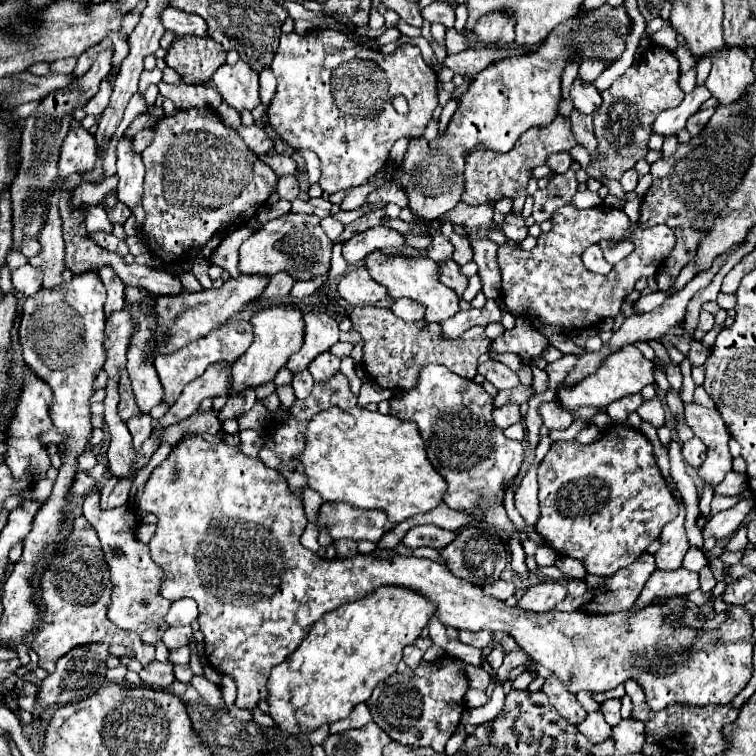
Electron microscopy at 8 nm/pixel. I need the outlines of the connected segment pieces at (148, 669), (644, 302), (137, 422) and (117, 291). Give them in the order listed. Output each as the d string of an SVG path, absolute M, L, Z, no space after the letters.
M120 657L120 663L126 665L130 671L136 671L140 675L140 679L150 685L150 687L160 687L166 689L174 683L174 671L172 671L172 663L160 663L160 661L152 661L150 665L140 665L134 657Z
M656 291L656 293L652 293L652 295L642 295L642 297L634 303L634 313L652 311L652 309L656 309L666 297L668 297L668 293L662 293L662 291Z
M132 417L126 421L128 429L130 429L130 435L132 435L132 443L134 443L134 449L140 449L140 445L146 441L148 433L152 433L152 417Z
M104 267L98 273L100 273L100 279L102 279L102 283L108 291L108 299L106 299L106 305L104 305L106 315L120 311L124 307L124 283L120 281L120 277L110 267Z

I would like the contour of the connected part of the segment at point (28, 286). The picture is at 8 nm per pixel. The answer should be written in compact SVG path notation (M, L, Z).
M24 265L24 267L18 267L16 271L12 271L14 289L24 293L26 297L30 297L42 289L42 277L44 277L42 271L34 269L32 265Z

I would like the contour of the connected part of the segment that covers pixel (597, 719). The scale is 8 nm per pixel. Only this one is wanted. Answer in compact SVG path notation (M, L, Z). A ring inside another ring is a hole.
M600 711L588 713L584 723L578 725L580 733L590 741L590 743L602 743L612 735L612 727L604 721L604 715Z

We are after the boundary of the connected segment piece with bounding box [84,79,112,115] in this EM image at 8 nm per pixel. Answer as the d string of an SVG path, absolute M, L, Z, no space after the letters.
M104 79L100 85L100 91L84 105L86 115L102 115L102 111L106 109L106 105L110 101L110 93L112 93L112 85L108 83L108 79Z

